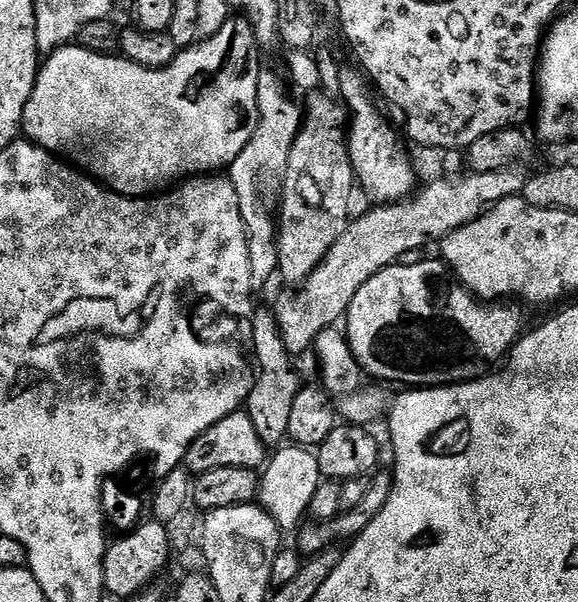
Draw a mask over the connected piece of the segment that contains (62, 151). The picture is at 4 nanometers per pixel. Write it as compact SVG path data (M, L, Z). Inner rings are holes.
M232 16L219 30L219 33L212 37L204 37L190 49L182 50L173 59L173 63L169 63L163 69L141 67L137 62L129 61L122 55L94 53L92 50L83 49L78 43L63 45L58 49L59 46L42 62L39 78L33 87L33 95L29 99L29 103L25 103L22 132L25 134L26 140L38 145L40 149L47 149L50 153L66 159L72 166L78 167L82 172L94 177L96 181L106 185L115 193L126 197L149 197L170 190L188 179L224 170L245 149L259 125L257 83L260 82L263 70L263 63L261 63L259 55L261 46L256 38L256 31L246 16Z

